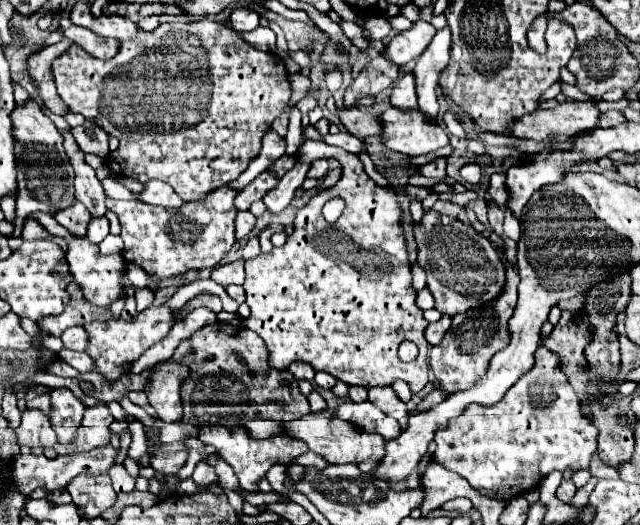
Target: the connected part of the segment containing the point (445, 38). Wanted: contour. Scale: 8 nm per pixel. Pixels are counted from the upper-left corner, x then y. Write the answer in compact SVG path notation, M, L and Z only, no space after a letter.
M443 27L437 31L435 39L429 43L429 47L423 51L415 65L415 79L417 79L417 97L419 97L419 109L429 117L437 119L437 95L435 89L439 85L439 75L443 67L449 63L451 57L451 29Z

